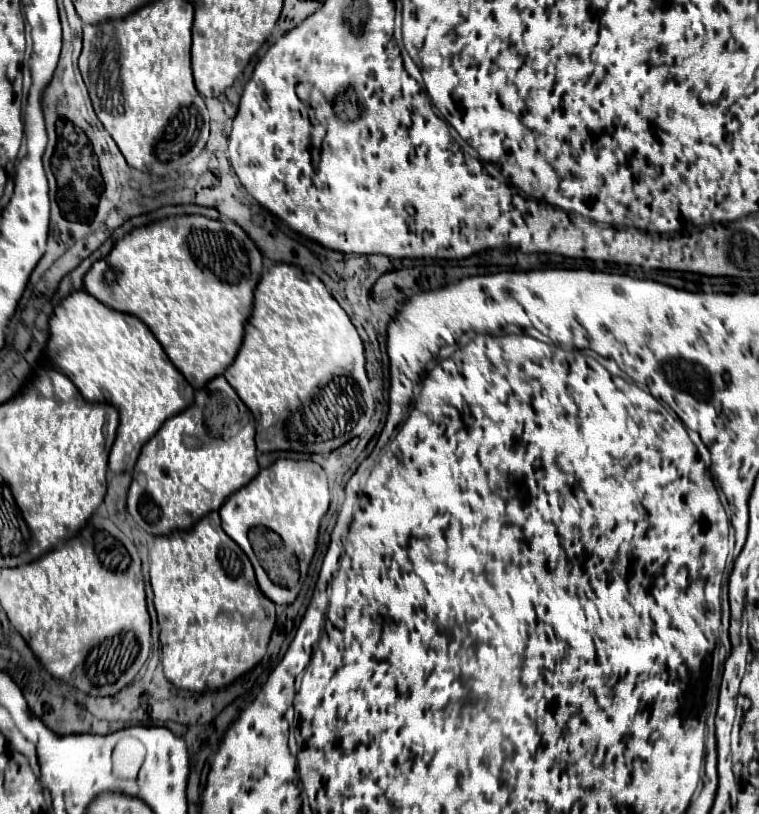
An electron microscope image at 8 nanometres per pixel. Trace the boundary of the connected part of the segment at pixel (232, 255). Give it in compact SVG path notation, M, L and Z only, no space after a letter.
M179 215L133 229L115 243L109 257L93 263L83 279L83 287L109 309L141 319L187 383L193 389L201 389L207 381L225 373L241 347L243 329L251 315L253 289L257 287L263 269L261 261L263 255L255 243L235 223L213 221L201 215Z

